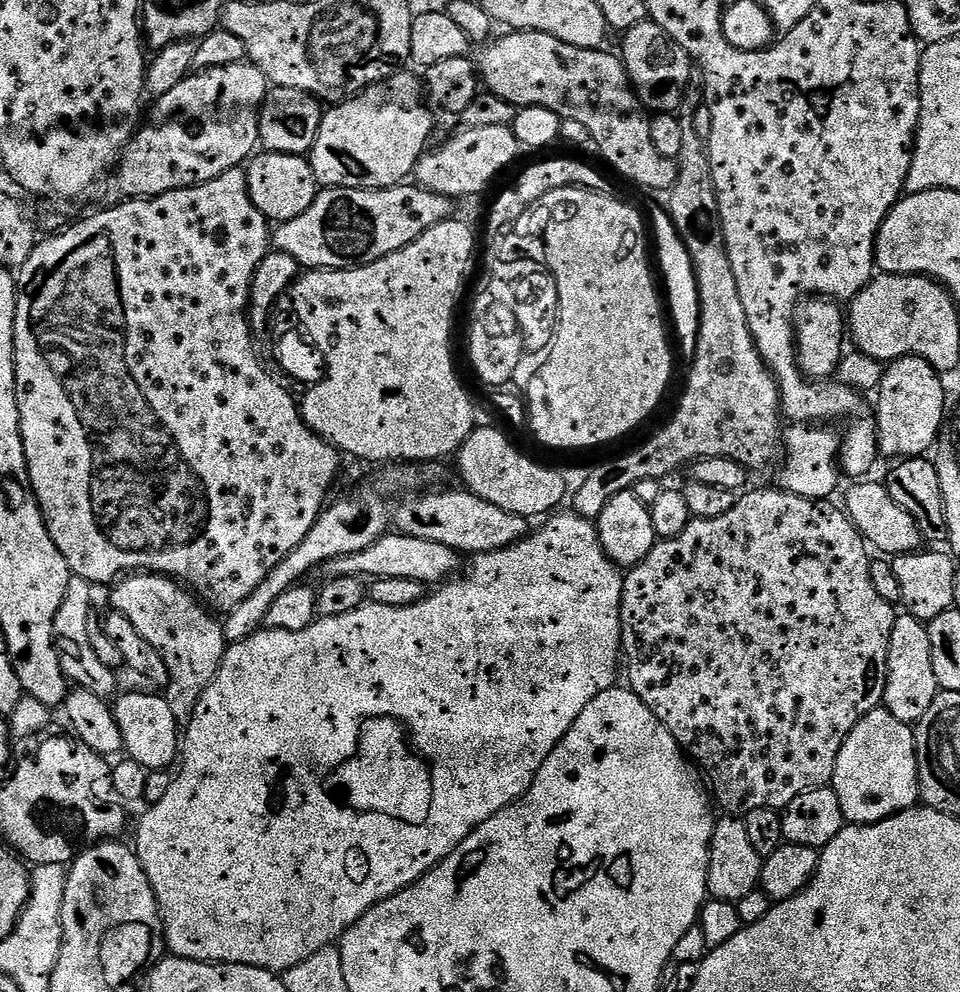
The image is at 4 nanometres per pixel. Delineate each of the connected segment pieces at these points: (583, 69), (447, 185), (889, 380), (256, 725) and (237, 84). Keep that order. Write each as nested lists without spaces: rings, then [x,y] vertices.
[[[512,30],[507,34],[509,36],[502,37],[500,41],[497,39],[489,43],[481,51],[485,52],[478,57],[478,72],[487,91],[498,94],[498,98],[506,98],[506,102],[515,104],[517,109],[542,106],[546,110],[554,110],[554,114],[558,114],[561,121],[582,122],[582,126],[586,126],[591,143],[600,147],[600,152],[608,159],[610,167],[617,168],[626,179],[633,180],[640,188],[649,188],[652,192],[662,194],[671,191],[676,180],[677,161],[668,160],[658,154],[658,149],[650,138],[652,122],[649,113],[641,104],[636,89],[630,86],[628,72],[619,55],[611,56],[608,50],[599,48],[570,46],[570,42],[562,42],[541,32]]]
[[[509,126],[464,128],[453,140],[446,141],[441,148],[434,148],[425,151],[416,163],[415,183],[431,192],[453,198],[478,195],[503,168],[510,167],[516,155],[522,152],[518,138],[514,138]]]
[[[903,356],[891,361],[884,369],[884,377],[874,399],[874,415],[876,417],[876,432],[880,436],[881,457],[920,458],[931,453],[941,439],[940,427],[944,424],[944,384],[941,373],[937,372],[930,362],[917,356]]]
[[[564,510],[559,514],[552,514],[543,521],[540,529],[529,531],[523,540],[506,546],[502,550],[493,552],[477,552],[467,561],[459,578],[449,579],[441,583],[435,590],[429,591],[424,599],[414,606],[382,606],[365,602],[358,610],[350,610],[350,614],[338,614],[338,618],[325,616],[313,620],[306,630],[278,630],[264,628],[244,640],[238,640],[227,645],[221,659],[220,669],[210,687],[202,694],[201,700],[192,712],[192,720],[186,725],[182,736],[182,764],[184,769],[175,773],[170,790],[162,797],[162,802],[151,805],[148,813],[140,820],[136,828],[136,844],[134,851],[140,860],[140,865],[146,870],[146,878],[150,878],[150,886],[156,895],[160,907],[160,920],[164,924],[164,943],[167,951],[174,956],[181,956],[183,960],[200,960],[203,964],[245,964],[255,968],[265,968],[267,972],[283,974],[289,972],[298,962],[306,962],[310,954],[318,954],[318,950],[335,945],[348,929],[353,928],[378,902],[398,894],[408,888],[418,878],[422,878],[435,864],[442,862],[470,835],[482,822],[486,822],[498,810],[510,806],[534,782],[538,770],[542,770],[542,762],[562,742],[566,730],[574,726],[578,714],[598,698],[606,690],[617,687],[616,671],[622,668],[622,645],[620,643],[620,603],[624,589],[625,573],[621,571],[611,558],[604,553],[602,542],[596,533],[593,521],[576,515],[571,510]]]
[[[251,62],[206,68],[178,82],[170,94],[162,94],[153,103],[156,105],[152,108],[152,124],[145,123],[137,128],[132,141],[120,153],[114,173],[121,197],[161,196],[173,192],[175,188],[193,188],[195,184],[205,184],[226,174],[231,168],[241,167],[260,144],[260,109],[264,107],[264,97],[269,91],[268,79]]]

